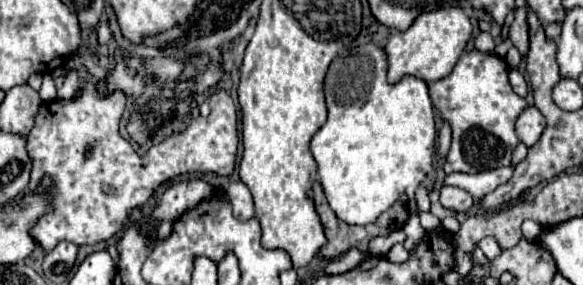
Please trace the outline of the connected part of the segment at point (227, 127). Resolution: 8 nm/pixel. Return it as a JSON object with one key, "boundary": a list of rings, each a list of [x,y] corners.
{"boundary":[[[83,81],[81,95],[71,99],[55,99],[45,101],[39,107],[39,113],[35,115],[35,125],[31,133],[27,135],[27,151],[31,157],[31,179],[27,185],[27,193],[37,193],[43,179],[51,179],[51,187],[47,189],[47,197],[53,205],[51,213],[45,213],[37,225],[31,229],[33,241],[49,253],[59,241],[71,241],[75,245],[95,245],[99,241],[107,241],[119,233],[119,229],[125,225],[129,213],[143,205],[153,191],[167,179],[173,179],[177,175],[185,175],[189,171],[193,173],[217,173],[217,175],[231,175],[235,169],[235,153],[237,153],[237,115],[235,105],[229,93],[219,91],[209,97],[211,113],[207,117],[197,117],[191,121],[191,125],[163,143],[149,149],[145,157],[139,157],[133,147],[119,135],[119,121],[125,111],[125,95],[121,91],[101,93],[95,83]]]}

